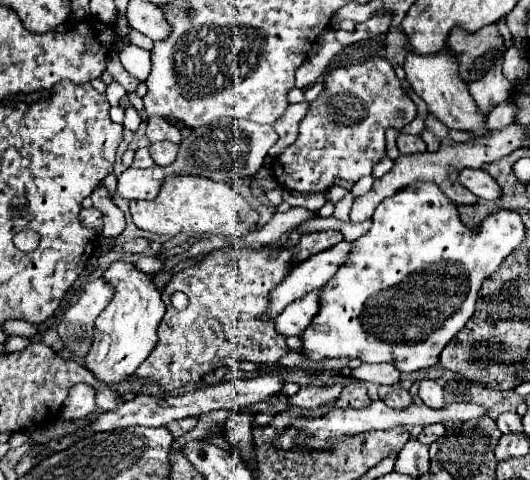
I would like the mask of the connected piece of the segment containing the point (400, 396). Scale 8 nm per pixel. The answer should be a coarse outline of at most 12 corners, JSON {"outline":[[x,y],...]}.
{"outline":[[396,389],[384,399],[388,407],[404,409],[412,403],[406,389]]}

